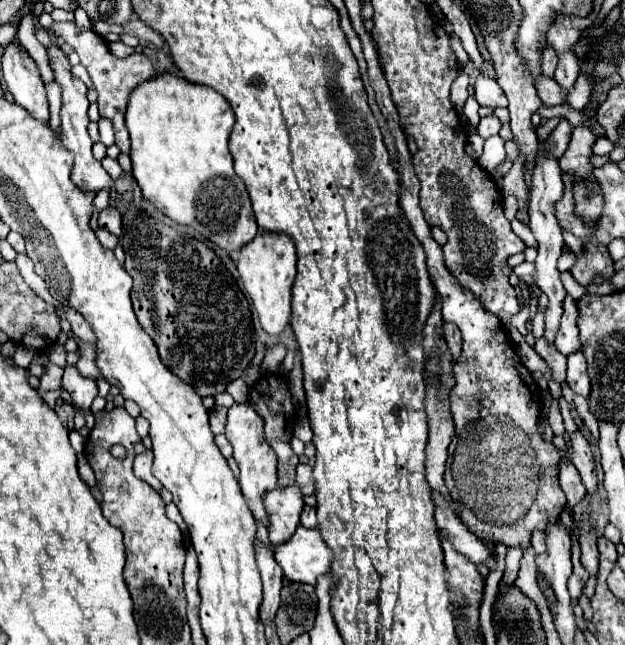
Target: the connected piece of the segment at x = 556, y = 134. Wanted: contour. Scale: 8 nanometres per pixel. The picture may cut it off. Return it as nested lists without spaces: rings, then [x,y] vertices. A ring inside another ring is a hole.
[[[562,118],[560,124],[548,136],[548,148],[552,148],[552,156],[560,158],[566,152],[568,142],[570,142],[570,134],[572,134],[572,126],[566,118]]]

